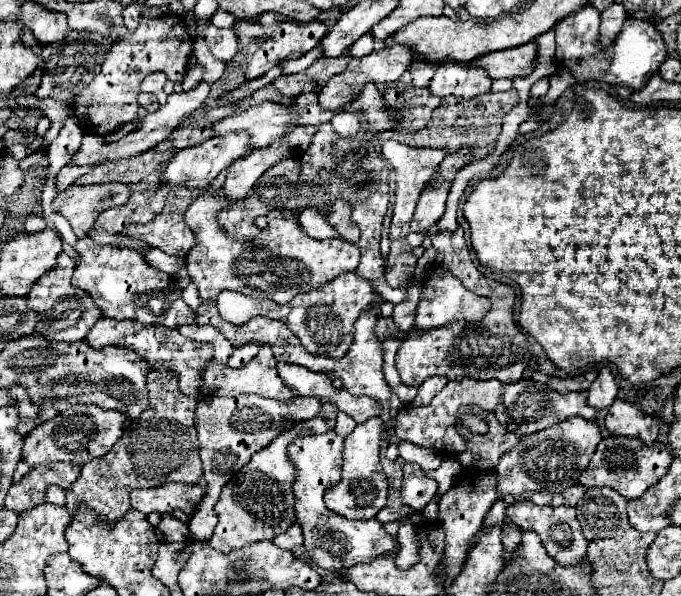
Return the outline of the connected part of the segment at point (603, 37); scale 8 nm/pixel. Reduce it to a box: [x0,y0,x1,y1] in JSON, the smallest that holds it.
[600,4,628,46]

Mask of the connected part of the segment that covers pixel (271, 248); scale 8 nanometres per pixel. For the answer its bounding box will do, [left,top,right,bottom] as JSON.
[186,194,360,304]

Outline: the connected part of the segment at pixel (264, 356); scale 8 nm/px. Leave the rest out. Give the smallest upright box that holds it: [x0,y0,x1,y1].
[204,344,298,400]

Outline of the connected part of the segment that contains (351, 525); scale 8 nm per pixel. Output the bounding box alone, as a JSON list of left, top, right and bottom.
[288,430,396,572]

